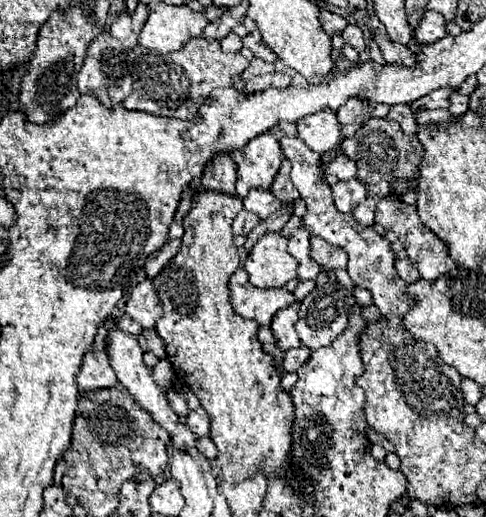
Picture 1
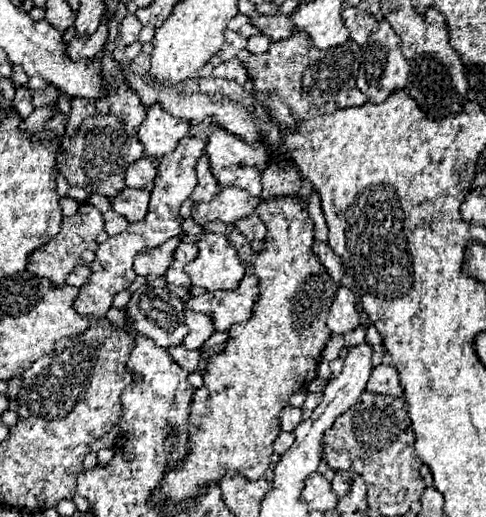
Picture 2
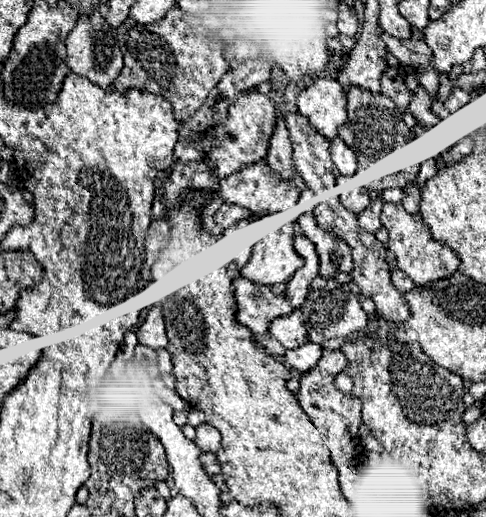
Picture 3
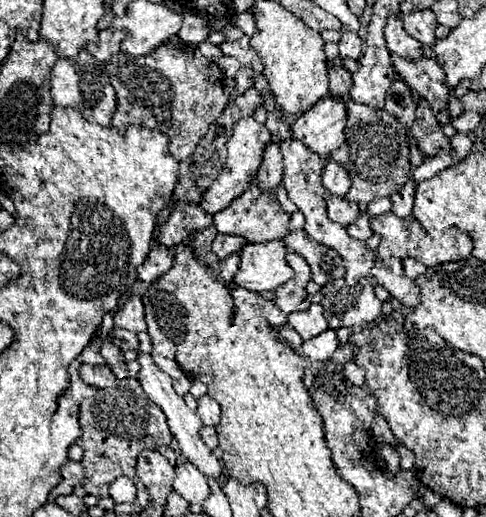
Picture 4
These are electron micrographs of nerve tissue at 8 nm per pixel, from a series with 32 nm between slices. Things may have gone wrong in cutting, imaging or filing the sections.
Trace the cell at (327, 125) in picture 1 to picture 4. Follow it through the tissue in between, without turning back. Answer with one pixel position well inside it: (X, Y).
(323, 127)

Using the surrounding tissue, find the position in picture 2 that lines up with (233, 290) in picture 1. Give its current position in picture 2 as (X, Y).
(258, 295)

